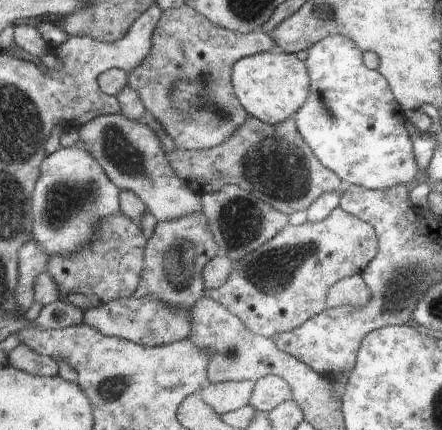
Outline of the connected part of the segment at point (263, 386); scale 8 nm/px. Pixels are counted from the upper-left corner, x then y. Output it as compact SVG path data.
M266 375L255 380L249 404L268 414L283 402L293 400L291 386L278 375Z

